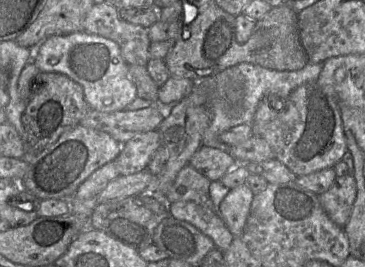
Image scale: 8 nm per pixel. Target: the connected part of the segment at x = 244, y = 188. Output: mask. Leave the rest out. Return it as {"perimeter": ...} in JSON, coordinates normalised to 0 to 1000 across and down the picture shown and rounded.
{"perimeter":[[[671,685],[630,708],[600,772],[600,805],[644,891],[666,876],[693,742],[693,715]]]}

